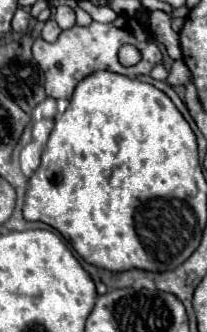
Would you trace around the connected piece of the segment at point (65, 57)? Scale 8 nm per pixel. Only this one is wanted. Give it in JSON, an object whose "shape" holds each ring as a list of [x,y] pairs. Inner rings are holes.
{"shape":[[[121,17],[117,21],[113,21],[113,23],[97,23],[97,21],[93,21],[87,27],[73,25],[71,29],[61,31],[59,39],[53,41],[53,43],[47,43],[47,41],[43,41],[39,37],[33,43],[33,59],[43,69],[45,91],[53,99],[69,99],[73,89],[77,87],[77,83],[81,79],[89,77],[91,73],[101,71],[101,69],[107,69],[107,71],[113,71],[113,73],[121,73],[121,75],[127,75],[127,77],[137,77],[137,75],[149,75],[155,65],[163,63],[161,49],[153,41],[153,37],[147,31],[147,27],[143,23],[133,21],[133,29],[131,29],[125,23],[125,19],[121,19]],[[127,43],[135,45],[139,49],[139,53],[141,53],[141,61],[137,65],[131,65],[131,67],[123,67],[119,63],[119,55],[117,55],[119,47],[127,45]]]}

